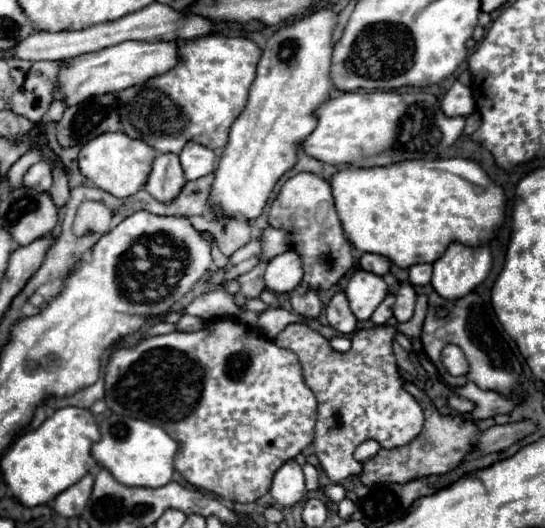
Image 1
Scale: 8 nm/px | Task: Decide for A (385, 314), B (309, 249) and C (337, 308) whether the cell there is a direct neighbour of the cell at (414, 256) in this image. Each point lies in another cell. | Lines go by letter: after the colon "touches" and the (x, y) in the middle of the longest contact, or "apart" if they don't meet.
A: apart
B: touches (339, 217)
C: apart

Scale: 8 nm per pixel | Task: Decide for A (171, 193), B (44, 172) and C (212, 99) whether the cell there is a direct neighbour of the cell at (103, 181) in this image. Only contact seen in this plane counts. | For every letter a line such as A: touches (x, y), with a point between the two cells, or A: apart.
A: touches (150, 170)
B: apart
C: touches (140, 140)

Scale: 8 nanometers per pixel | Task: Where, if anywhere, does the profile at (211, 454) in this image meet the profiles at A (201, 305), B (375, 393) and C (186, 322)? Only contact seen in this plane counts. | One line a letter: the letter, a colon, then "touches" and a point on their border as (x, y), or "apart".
A: touches (222, 317)
B: touches (305, 384)
C: touches (192, 330)

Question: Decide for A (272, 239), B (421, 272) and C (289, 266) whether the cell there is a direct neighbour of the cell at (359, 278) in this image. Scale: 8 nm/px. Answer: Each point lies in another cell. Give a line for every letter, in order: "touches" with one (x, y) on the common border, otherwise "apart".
A: apart
B: apart
C: apart

